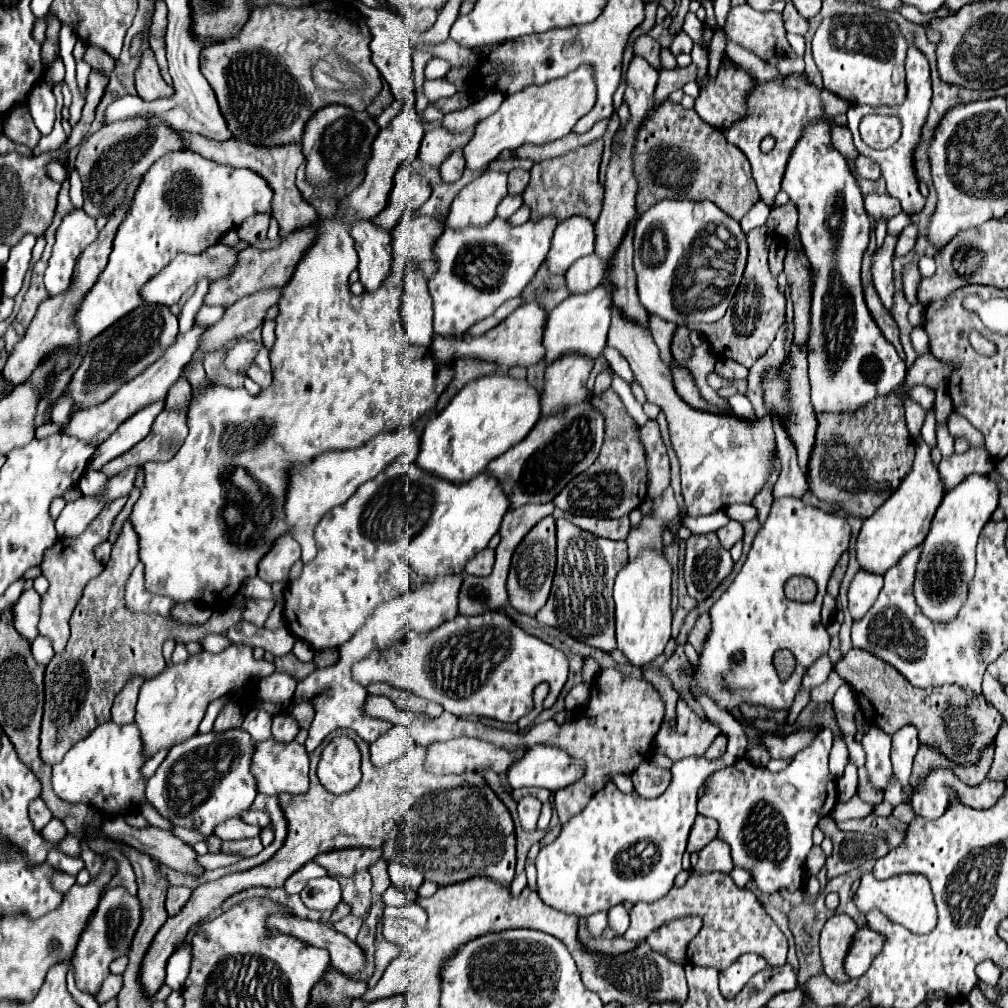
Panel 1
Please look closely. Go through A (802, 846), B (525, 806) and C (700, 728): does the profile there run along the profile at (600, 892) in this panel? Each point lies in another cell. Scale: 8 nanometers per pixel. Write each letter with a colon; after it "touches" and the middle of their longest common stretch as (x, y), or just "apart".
A: touches (721, 768)
B: apart
C: touches (714, 724)

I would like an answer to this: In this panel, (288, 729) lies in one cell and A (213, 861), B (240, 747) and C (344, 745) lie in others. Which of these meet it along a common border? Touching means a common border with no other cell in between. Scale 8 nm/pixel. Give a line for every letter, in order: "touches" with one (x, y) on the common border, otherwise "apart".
A: apart
B: apart
C: apart

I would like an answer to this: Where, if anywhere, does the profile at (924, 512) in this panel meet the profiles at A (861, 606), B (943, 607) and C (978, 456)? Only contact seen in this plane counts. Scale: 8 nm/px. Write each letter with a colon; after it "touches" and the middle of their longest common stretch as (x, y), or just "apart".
A: touches (871, 572)
B: touches (932, 517)
C: touches (939, 478)

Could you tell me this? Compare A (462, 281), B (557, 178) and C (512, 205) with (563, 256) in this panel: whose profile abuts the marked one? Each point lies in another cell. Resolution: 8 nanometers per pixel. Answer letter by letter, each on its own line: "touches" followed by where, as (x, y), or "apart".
A: touches (550, 243)
B: touches (579, 215)
C: apart

